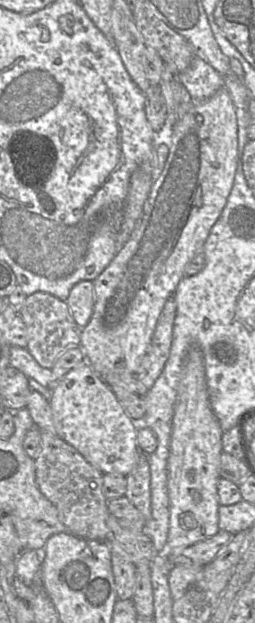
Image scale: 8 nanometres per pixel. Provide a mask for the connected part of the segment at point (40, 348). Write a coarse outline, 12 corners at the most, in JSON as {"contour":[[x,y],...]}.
{"contour":[[45,292],[18,313],[26,349],[51,369],[80,346],[82,328],[67,303]]}

